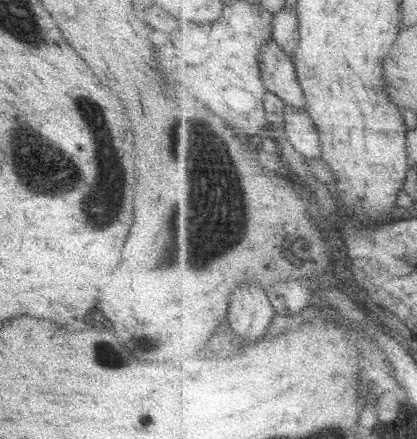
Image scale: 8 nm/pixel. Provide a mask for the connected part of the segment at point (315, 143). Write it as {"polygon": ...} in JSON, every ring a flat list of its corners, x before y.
{"polygon":[[288,105,286,118,286,137,295,150,308,159,323,157,324,147,320,129,313,117,307,113,307,109]]}

